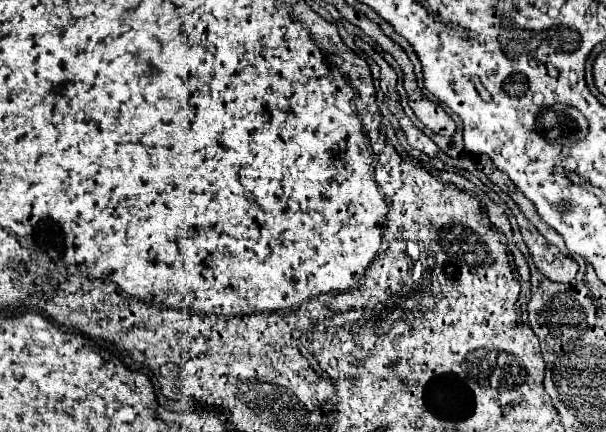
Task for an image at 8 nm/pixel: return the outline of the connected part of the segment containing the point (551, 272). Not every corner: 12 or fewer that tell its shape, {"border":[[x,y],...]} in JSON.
{"border":[[511,206],[537,270],[569,284],[577,262],[561,254]]}

